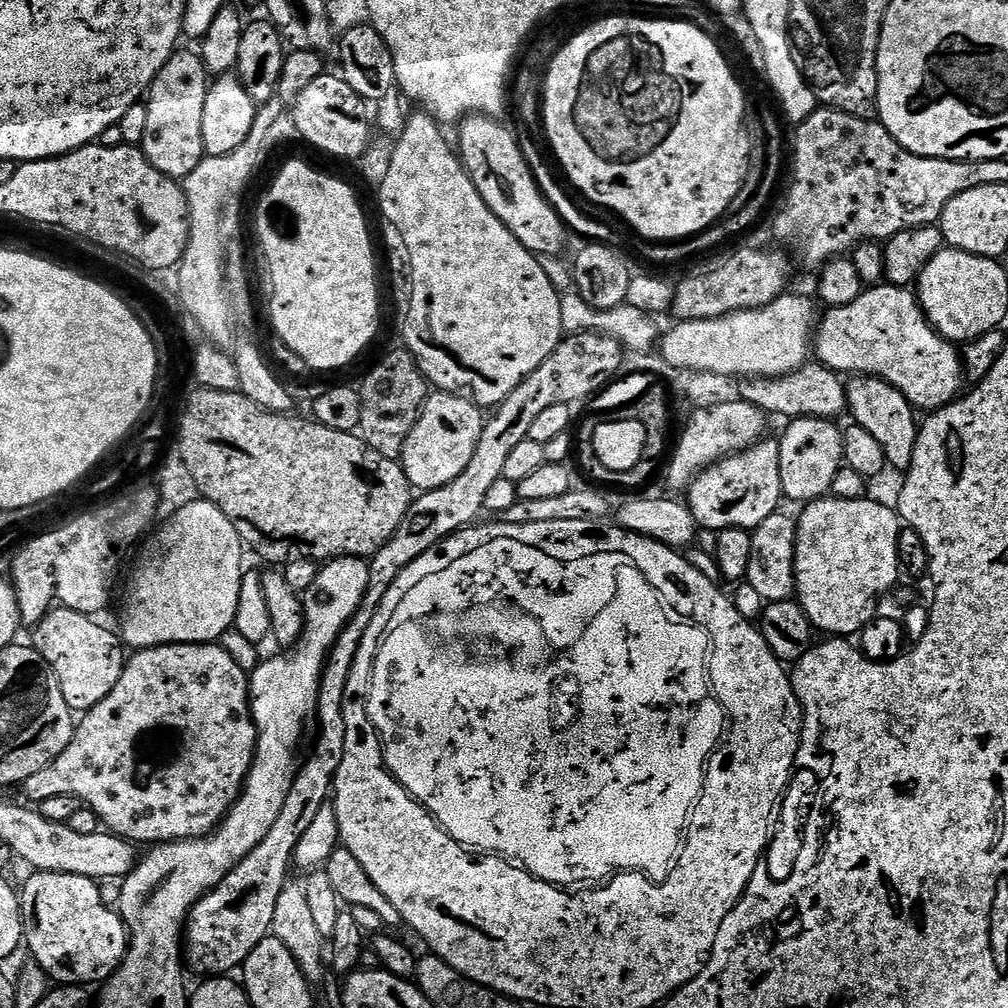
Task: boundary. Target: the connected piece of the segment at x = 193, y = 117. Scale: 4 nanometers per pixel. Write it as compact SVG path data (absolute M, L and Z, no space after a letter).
M177 50L158 70L151 88L146 93L148 113L142 151L144 157L164 176L180 182L206 156L202 142L202 109L206 107L206 94L210 73L195 51Z

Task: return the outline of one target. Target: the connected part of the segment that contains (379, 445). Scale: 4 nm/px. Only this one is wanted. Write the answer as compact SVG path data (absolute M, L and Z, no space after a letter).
M407 350L399 351L390 353L377 368L370 369L364 385L358 388L362 402L359 435L372 450L391 460L403 455L406 438L430 395L429 382L420 372L416 359Z

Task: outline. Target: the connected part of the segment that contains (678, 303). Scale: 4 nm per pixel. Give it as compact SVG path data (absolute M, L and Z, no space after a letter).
M740 248L725 264L717 266L713 272L704 272L701 276L688 276L679 285L675 285L671 315L676 315L677 321L709 320L710 318L722 318L735 312L745 312L766 306L774 302L780 296L789 291L788 283L792 280L793 257L787 251L776 250L771 252L768 248Z

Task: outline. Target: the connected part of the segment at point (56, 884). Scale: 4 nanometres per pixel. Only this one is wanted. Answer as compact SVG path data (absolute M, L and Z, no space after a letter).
M33 871L32 877L19 889L20 913L24 919L24 944L27 955L42 966L49 981L60 986L103 985L112 977L130 947L130 933L124 927L124 919L119 911L104 901L100 893L101 885L95 880L78 874L58 874L57 872Z

